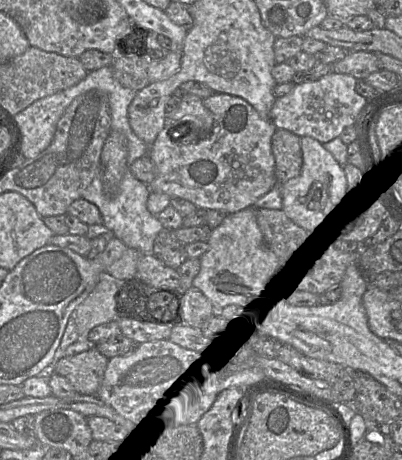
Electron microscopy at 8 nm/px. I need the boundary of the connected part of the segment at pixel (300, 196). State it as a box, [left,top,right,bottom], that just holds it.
[280,138,345,228]

